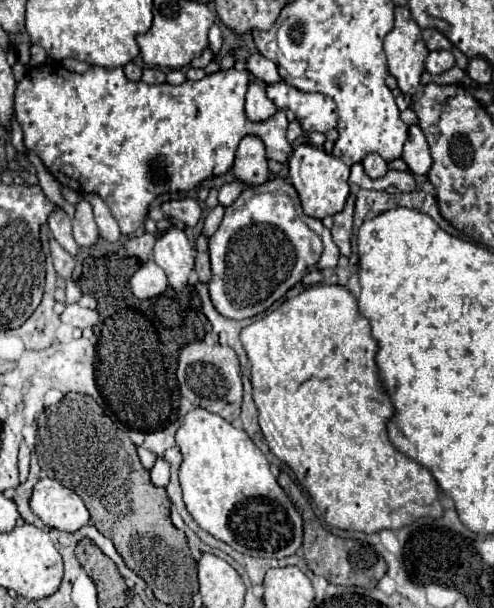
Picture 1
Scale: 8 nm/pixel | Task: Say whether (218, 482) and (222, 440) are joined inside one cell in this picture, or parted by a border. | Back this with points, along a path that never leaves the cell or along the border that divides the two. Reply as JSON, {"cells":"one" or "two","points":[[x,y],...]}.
{"cells":"one","points":[[218,461]]}

